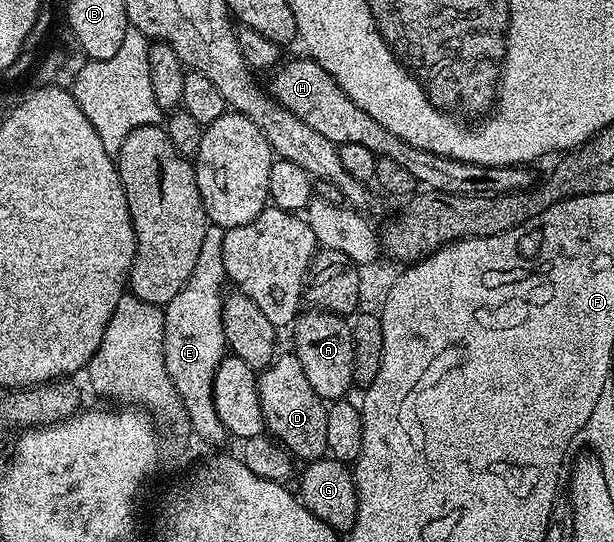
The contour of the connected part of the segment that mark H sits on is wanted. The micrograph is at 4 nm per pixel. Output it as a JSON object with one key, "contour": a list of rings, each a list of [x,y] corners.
{"contour":[[[301,56],[302,58],[294,58],[283,61],[281,65],[273,71],[274,79],[268,85],[268,93],[274,101],[279,102],[284,108],[288,108],[288,112],[292,112],[292,116],[300,116],[300,120],[304,120],[304,124],[308,124],[308,128],[312,128],[316,132],[320,132],[320,136],[328,136],[328,140],[332,140],[335,144],[364,144],[364,148],[368,148],[368,152],[372,152],[375,158],[387,158],[400,164],[405,170],[414,177],[415,183],[419,187],[425,188],[427,191],[436,194],[451,194],[452,196],[504,196],[512,192],[524,192],[532,190],[536,185],[536,177],[529,165],[524,166],[485,166],[484,164],[472,164],[471,162],[461,162],[460,160],[452,160],[445,158],[434,152],[428,152],[424,148],[416,148],[416,144],[408,144],[404,140],[400,140],[400,136],[388,132],[388,128],[384,128],[384,124],[372,120],[372,116],[368,116],[368,112],[364,112],[364,108],[360,108],[360,104],[356,104],[356,100],[352,100],[342,91],[340,84],[336,84],[336,80],[332,80],[332,76],[328,76],[328,72],[324,72],[324,68],[320,68],[320,64],[316,64],[313,58],[309,56]]]}

